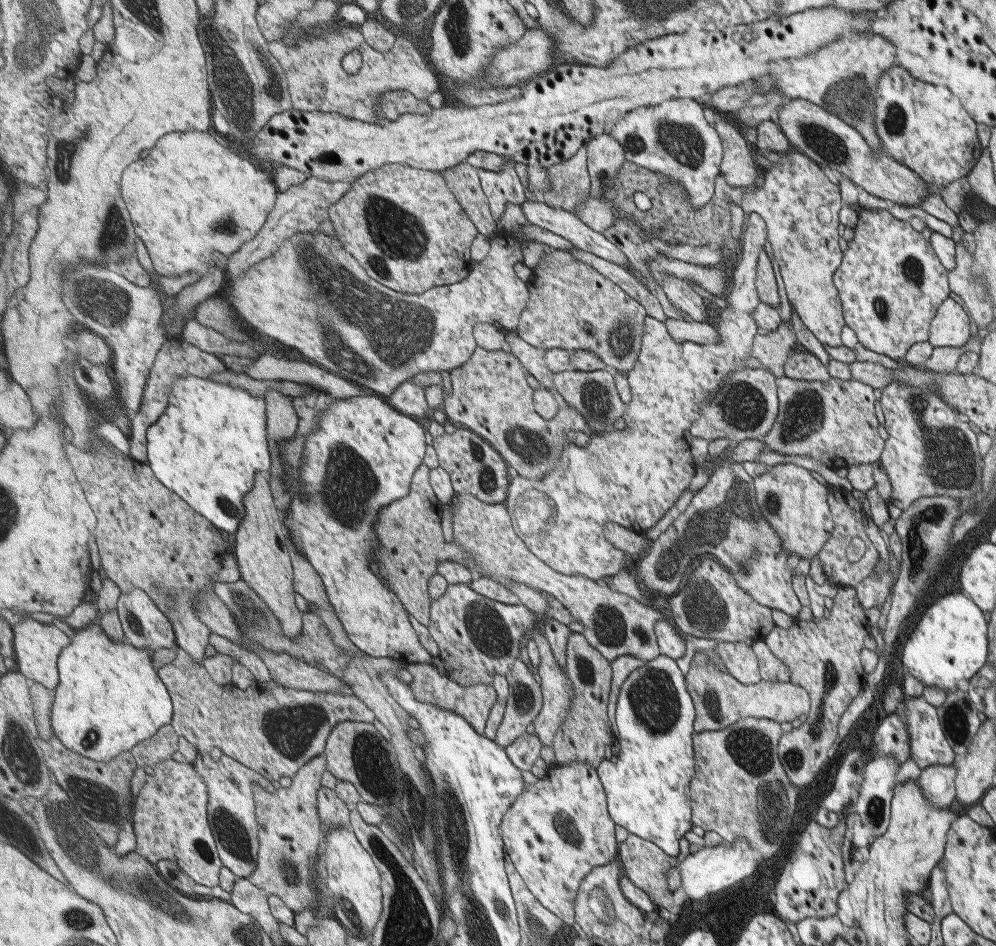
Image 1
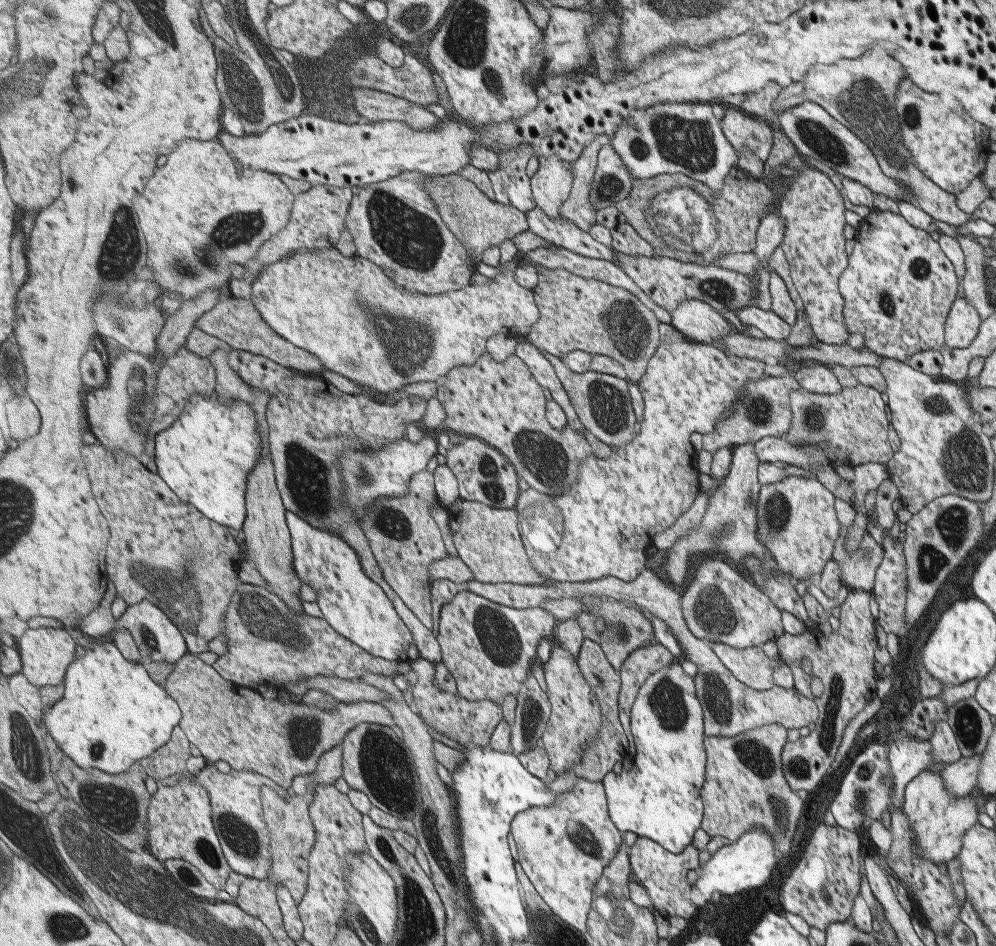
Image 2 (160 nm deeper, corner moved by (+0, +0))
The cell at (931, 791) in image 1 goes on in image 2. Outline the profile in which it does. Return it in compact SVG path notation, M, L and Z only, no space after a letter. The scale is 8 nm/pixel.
M979 755L962 757L955 762L945 765L940 774L944 785L952 795L962 797L968 795L973 788L976 788L977 768L980 761Z

